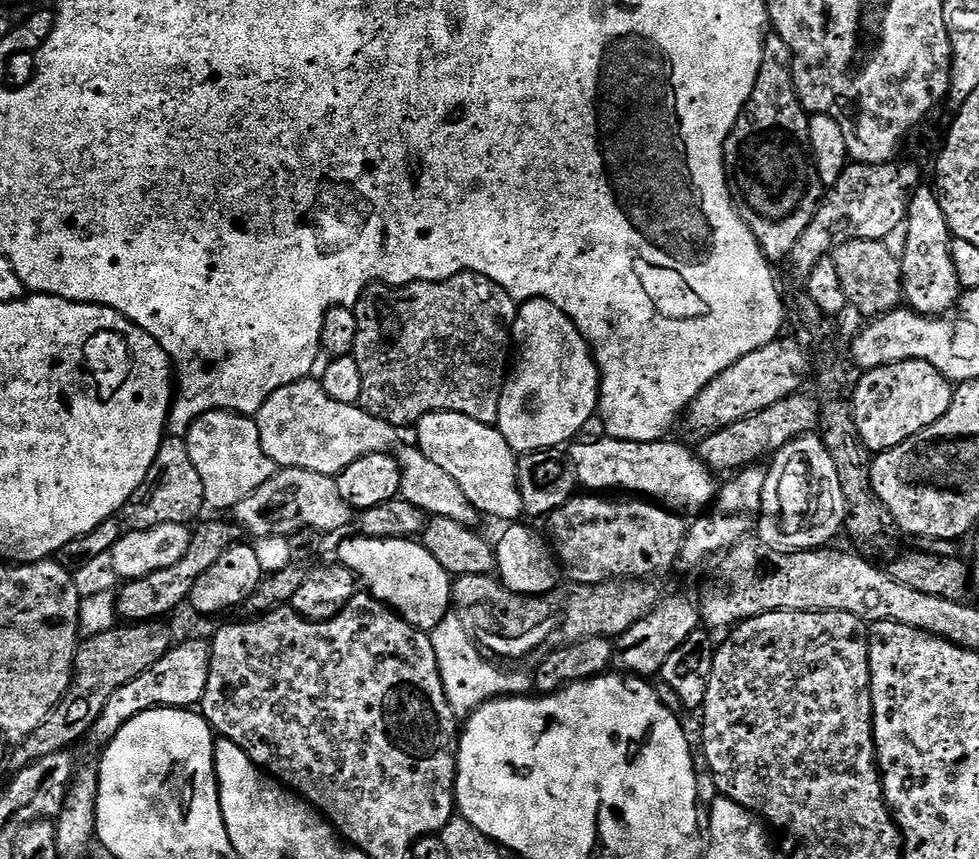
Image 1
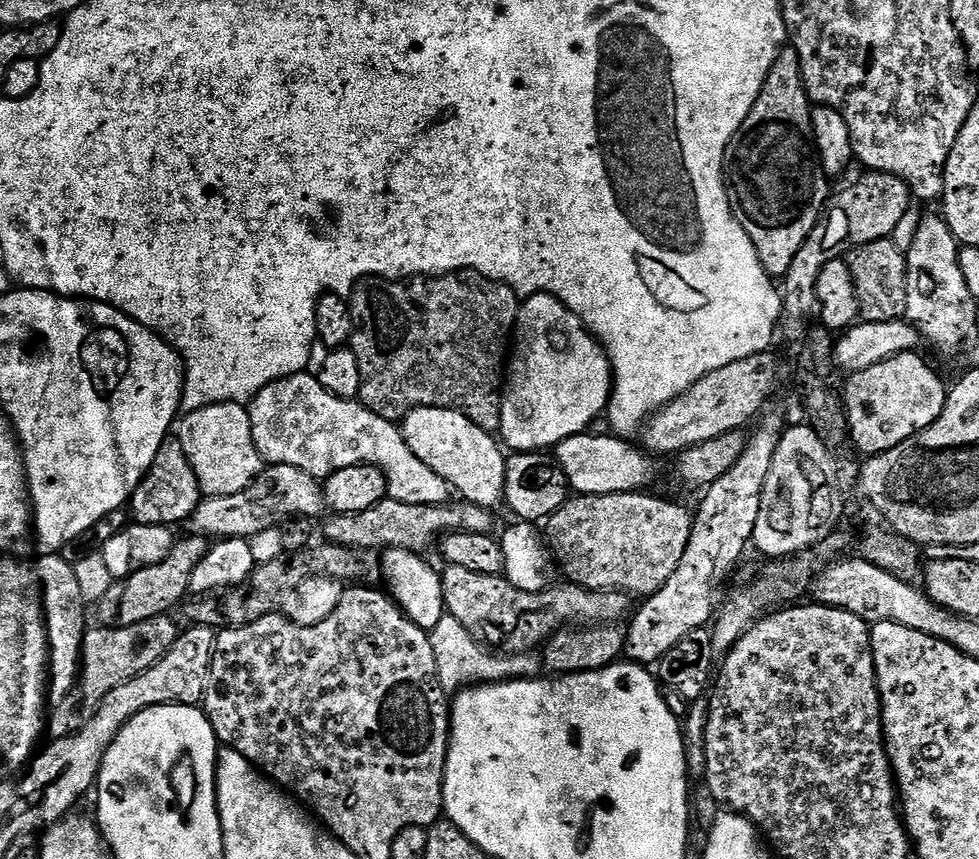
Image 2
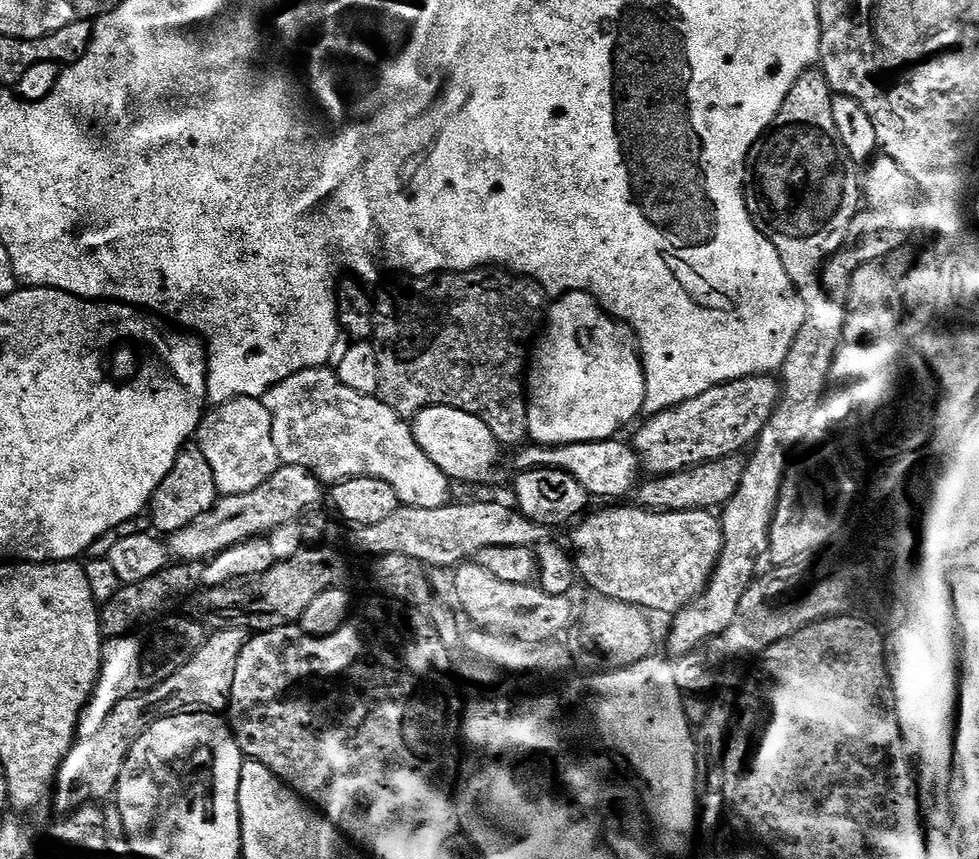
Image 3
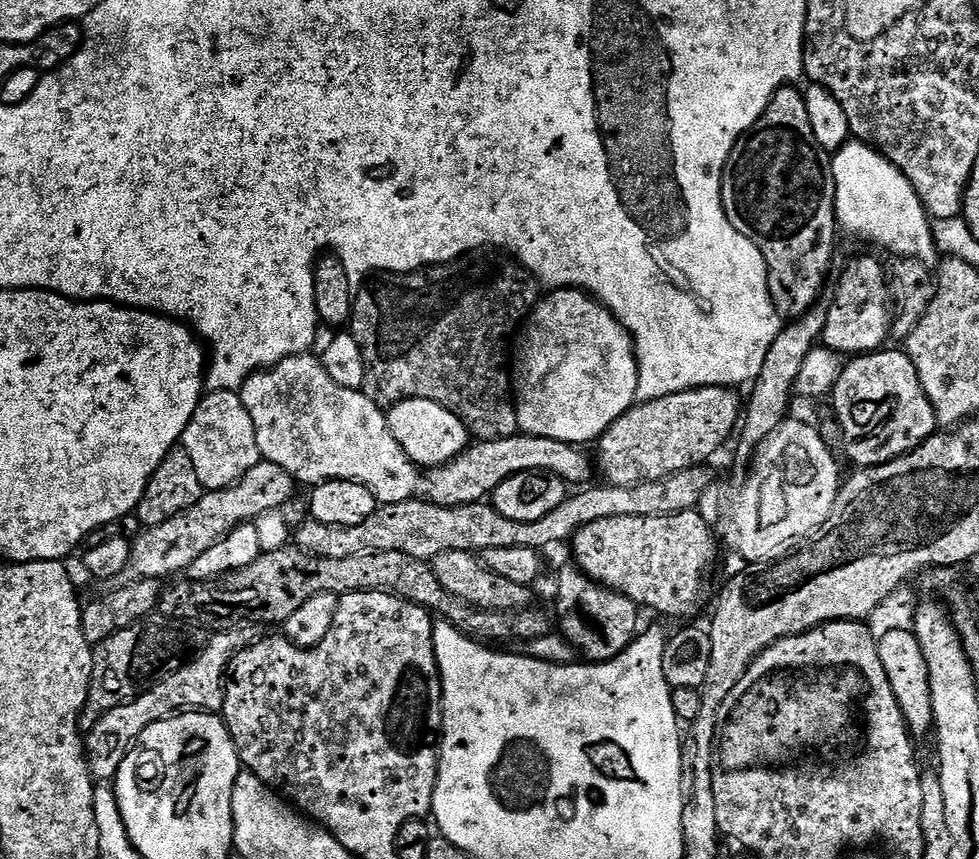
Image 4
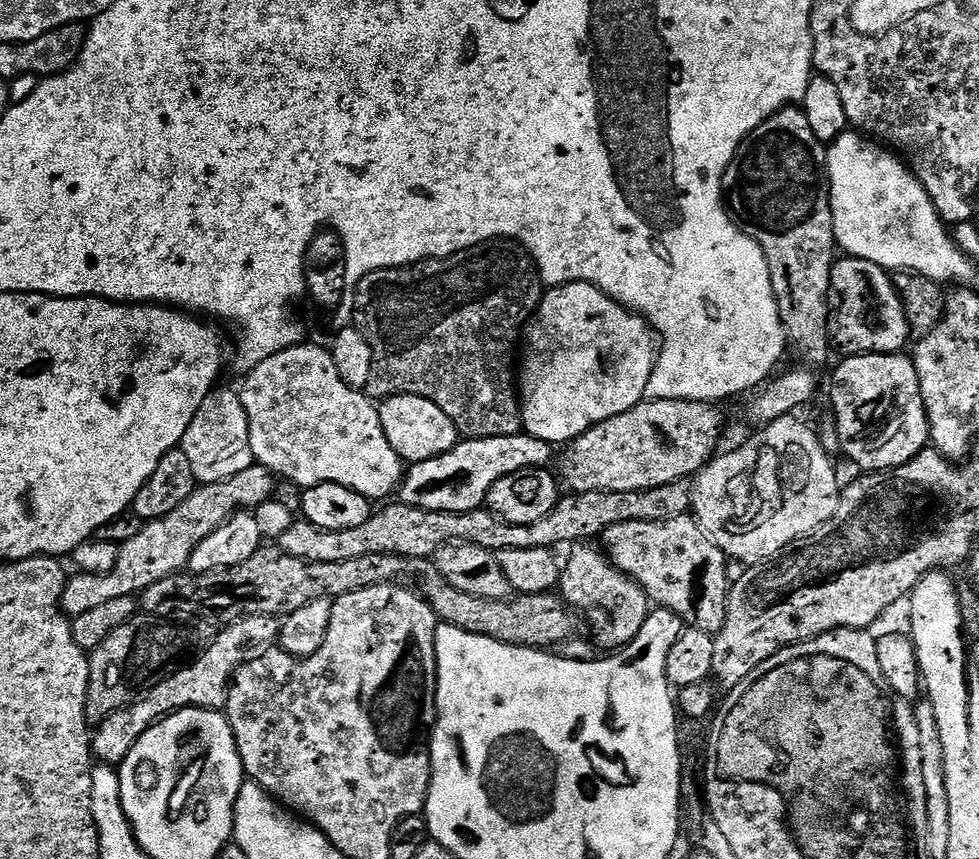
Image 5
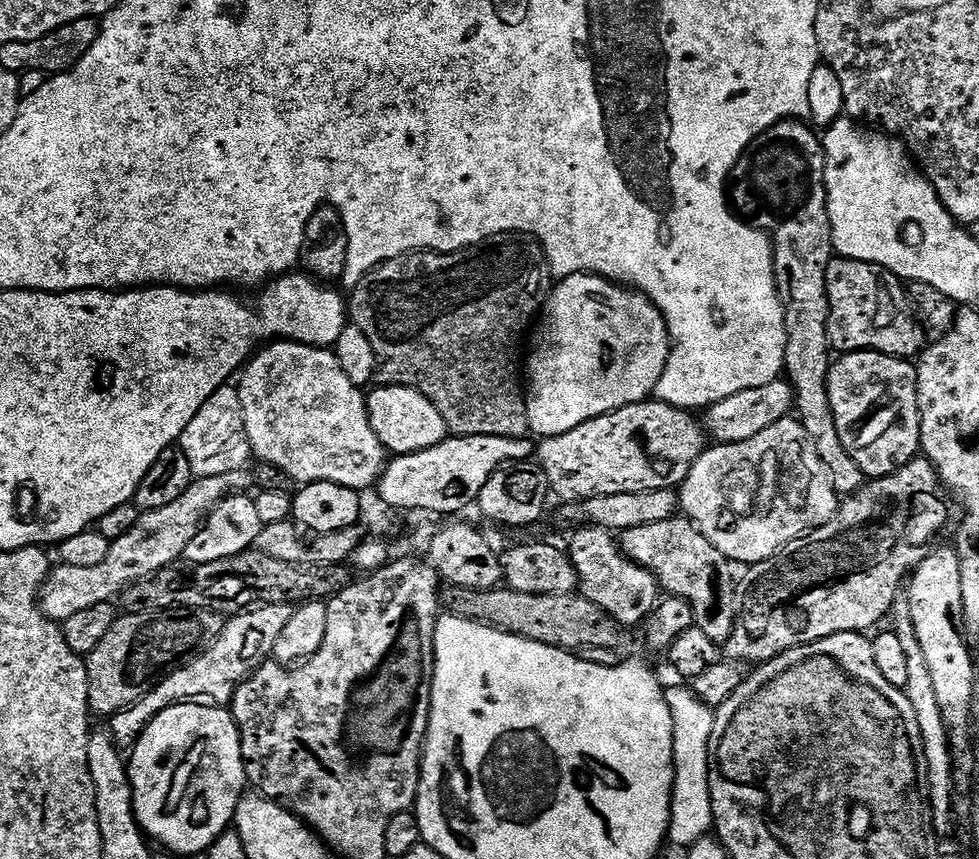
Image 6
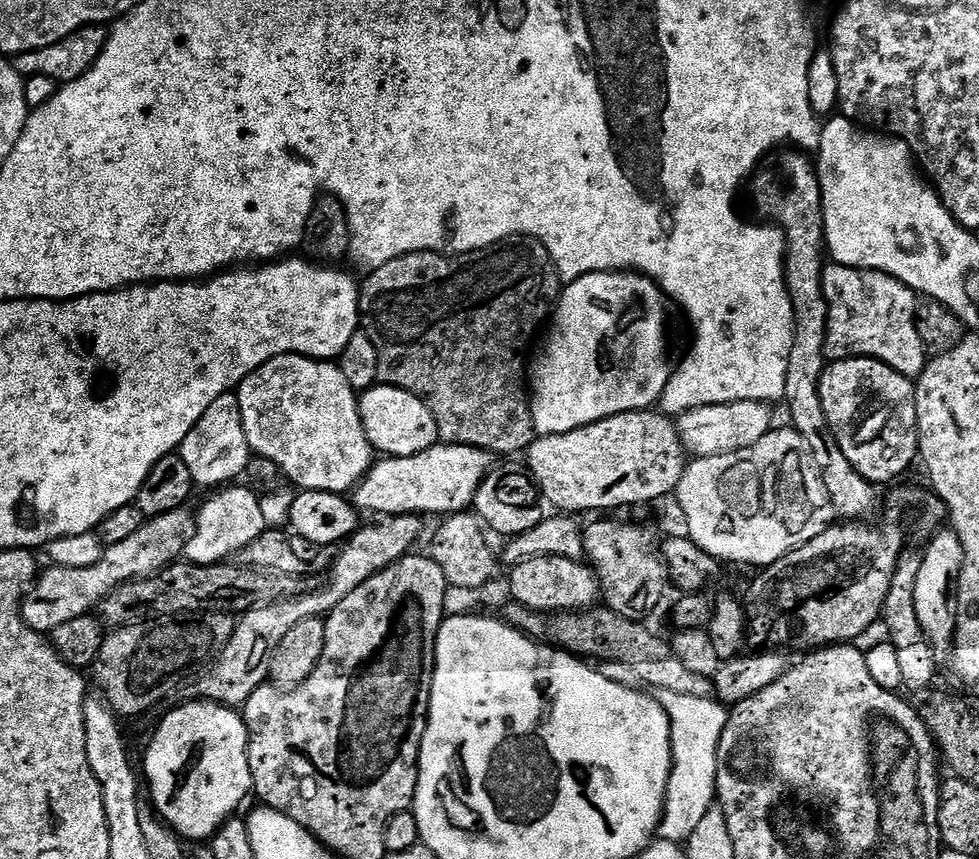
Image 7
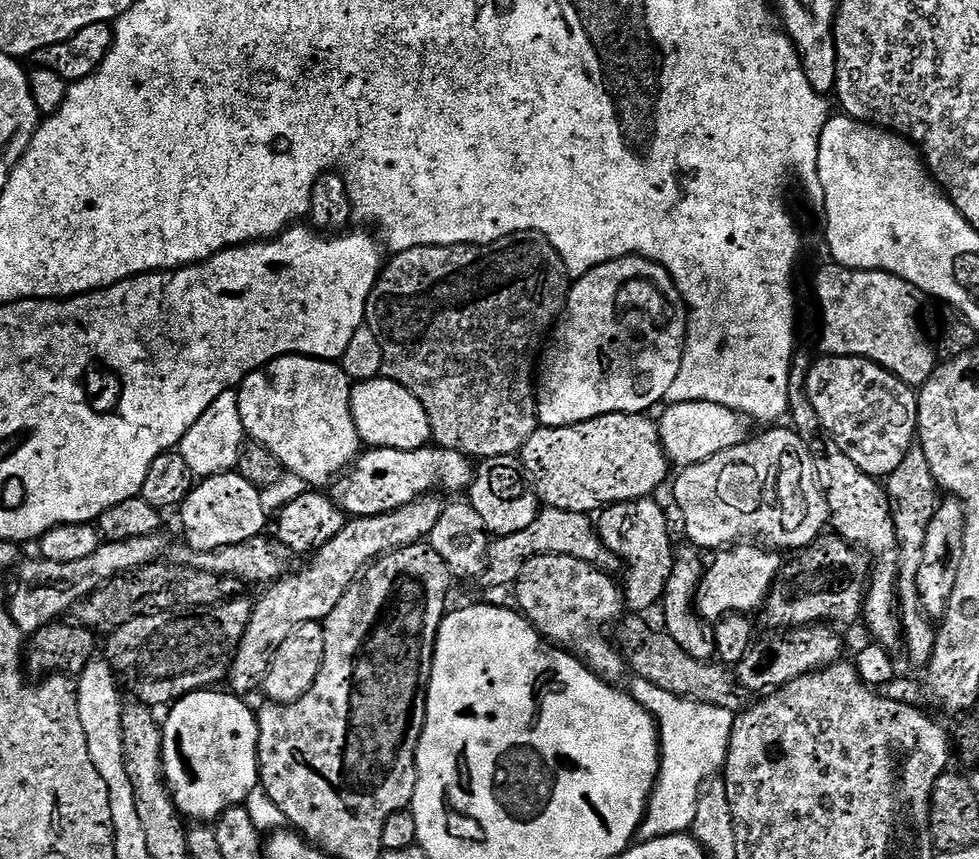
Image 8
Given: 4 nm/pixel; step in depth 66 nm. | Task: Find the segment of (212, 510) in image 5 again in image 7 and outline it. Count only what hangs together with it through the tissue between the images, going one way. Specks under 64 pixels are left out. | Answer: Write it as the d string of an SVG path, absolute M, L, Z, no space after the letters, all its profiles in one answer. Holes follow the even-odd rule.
M185 506L176 508L161 516L145 519L144 524L126 542L118 542L105 547L102 558L94 566L48 566L39 573L38 579L27 589L22 601L24 621L35 632L51 634L62 622L70 618L89 615L99 609L100 602L105 600L119 584L127 580L147 578L163 572L165 568L177 563L184 556L184 547L196 533L196 517L193 509Z

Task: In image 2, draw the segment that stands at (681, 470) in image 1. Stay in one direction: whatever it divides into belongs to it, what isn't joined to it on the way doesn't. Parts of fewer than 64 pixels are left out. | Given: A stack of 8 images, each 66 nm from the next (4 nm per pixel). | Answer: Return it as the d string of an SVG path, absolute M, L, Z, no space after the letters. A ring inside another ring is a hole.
M581 434L566 438L554 449L554 459L566 474L569 489L582 496L605 496L611 492L635 492L652 480L656 464L627 439L616 434Z

